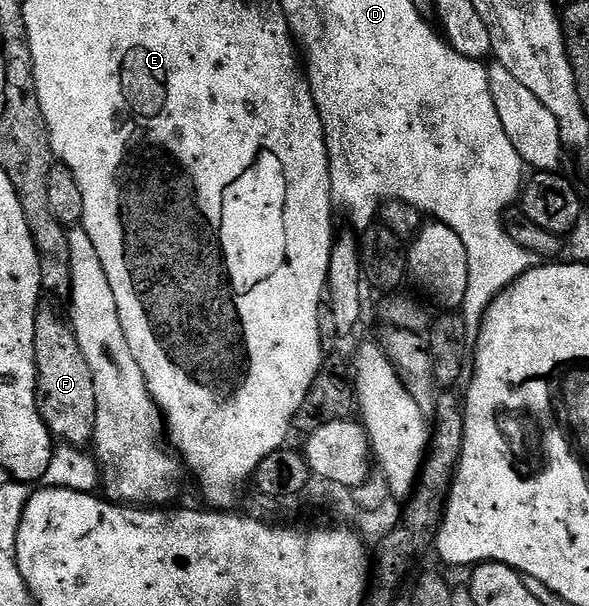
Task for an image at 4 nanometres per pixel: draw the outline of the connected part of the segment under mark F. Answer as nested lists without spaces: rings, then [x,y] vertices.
[[[47,306],[40,307],[35,316],[35,369],[37,370],[37,399],[39,413],[46,422],[52,437],[67,446],[87,446],[92,443],[97,418],[97,398],[93,395],[93,374],[89,374],[89,365],[85,363],[85,354],[81,354],[81,346],[77,346],[77,338],[73,334],[70,323],[63,320]]]

